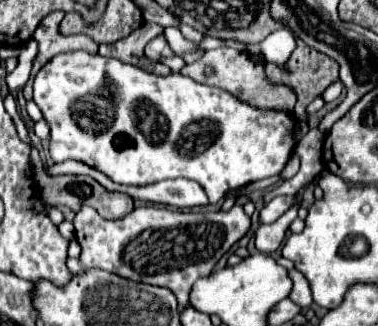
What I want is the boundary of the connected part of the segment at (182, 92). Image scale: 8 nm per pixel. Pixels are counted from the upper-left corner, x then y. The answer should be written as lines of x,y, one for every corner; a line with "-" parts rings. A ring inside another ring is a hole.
86,51
60,53
48,61
34,79
34,101
52,131
50,157
54,163
80,159
122,185
150,185
176,177
196,179
210,203
218,203
230,189
282,173
296,147
294,115
290,117
286,111
252,107
220,87
194,83
182,73
162,77

